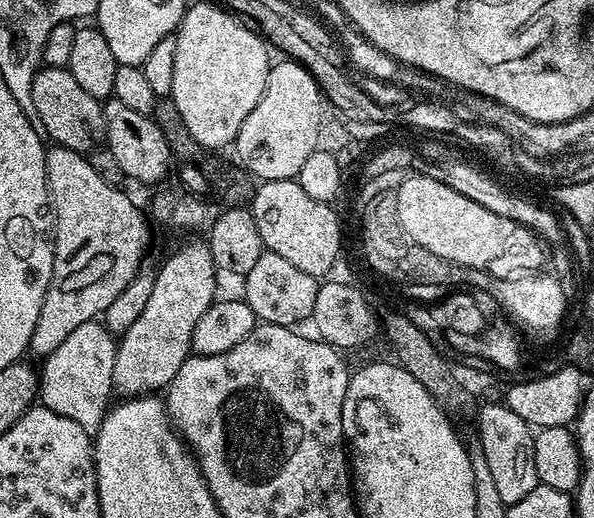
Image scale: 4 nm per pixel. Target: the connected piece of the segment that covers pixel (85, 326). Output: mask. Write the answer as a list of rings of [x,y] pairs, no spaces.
[[[86,321],[78,328],[69,332],[68,339],[55,348],[53,352],[46,355],[44,366],[40,367],[39,400],[40,403],[55,412],[59,416],[66,416],[74,420],[85,432],[94,435],[99,430],[103,418],[109,409],[114,386],[112,384],[113,362],[116,359],[116,348],[118,341],[112,335],[102,321]]]

